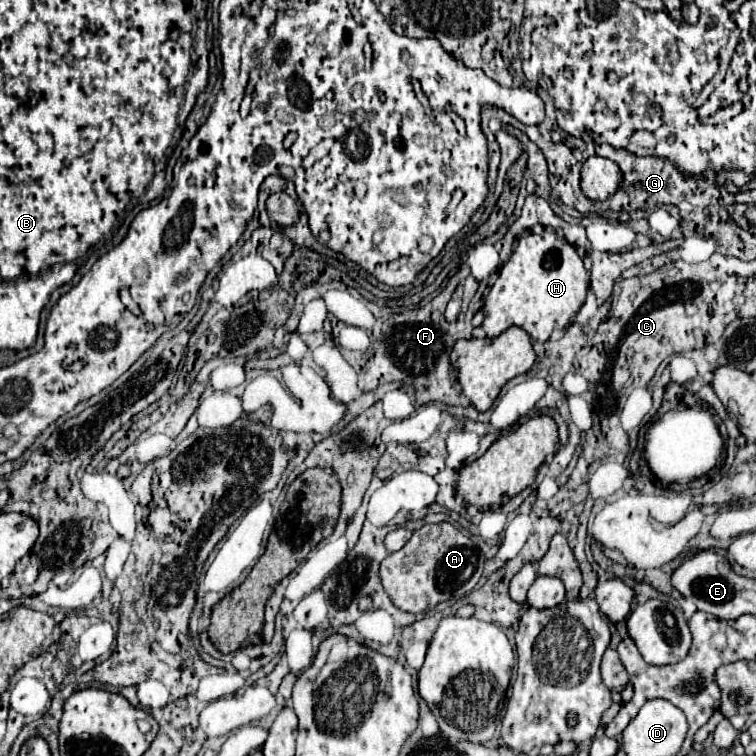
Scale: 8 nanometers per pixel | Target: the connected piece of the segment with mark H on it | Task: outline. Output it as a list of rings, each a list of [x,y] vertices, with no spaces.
[[[548,229],[544,233],[530,233],[518,239],[510,259],[502,265],[496,283],[484,299],[482,329],[488,337],[498,337],[508,327],[522,327],[534,341],[546,341],[554,329],[570,325],[586,299],[590,273],[584,269],[576,249]]]

